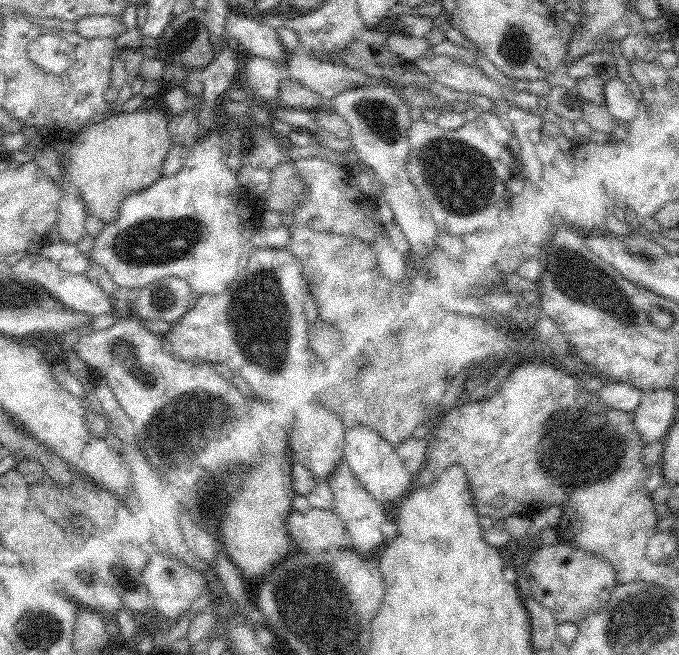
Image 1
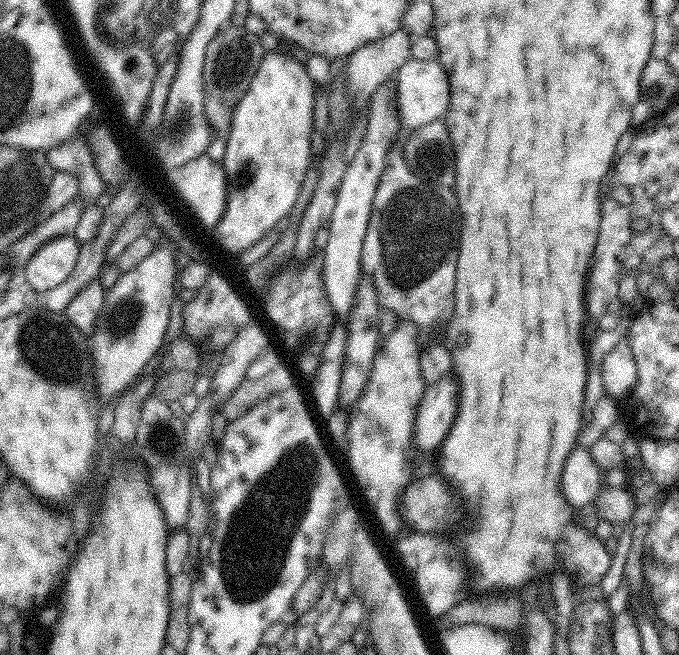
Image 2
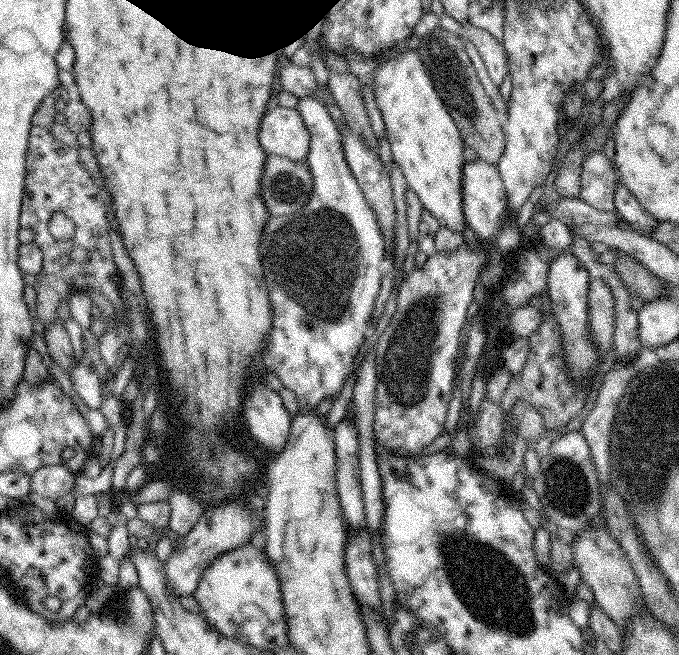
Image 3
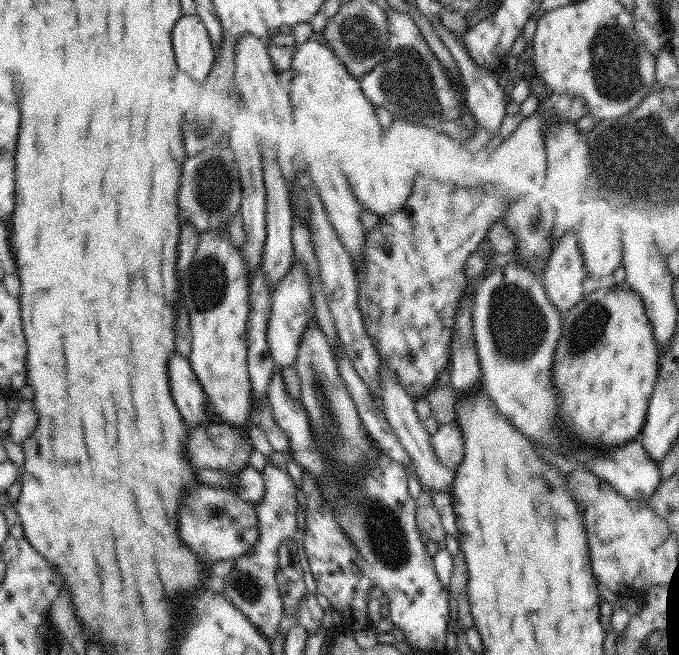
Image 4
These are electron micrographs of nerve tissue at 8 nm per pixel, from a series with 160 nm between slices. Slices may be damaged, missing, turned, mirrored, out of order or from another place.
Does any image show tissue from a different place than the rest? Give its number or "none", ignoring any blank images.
1

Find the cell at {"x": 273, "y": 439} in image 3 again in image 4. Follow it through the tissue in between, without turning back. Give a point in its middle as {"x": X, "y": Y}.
{"x": 190, "y": 400}

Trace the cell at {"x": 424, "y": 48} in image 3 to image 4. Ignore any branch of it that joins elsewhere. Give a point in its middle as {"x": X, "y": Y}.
{"x": 357, "y": 37}

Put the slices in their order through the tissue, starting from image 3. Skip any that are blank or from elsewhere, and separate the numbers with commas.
3, 2, 4

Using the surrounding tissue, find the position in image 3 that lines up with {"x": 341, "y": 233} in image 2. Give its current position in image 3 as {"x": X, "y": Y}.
{"x": 399, "y": 261}

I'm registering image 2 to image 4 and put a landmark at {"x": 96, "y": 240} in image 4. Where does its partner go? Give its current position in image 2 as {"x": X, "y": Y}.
{"x": 519, "y": 278}

